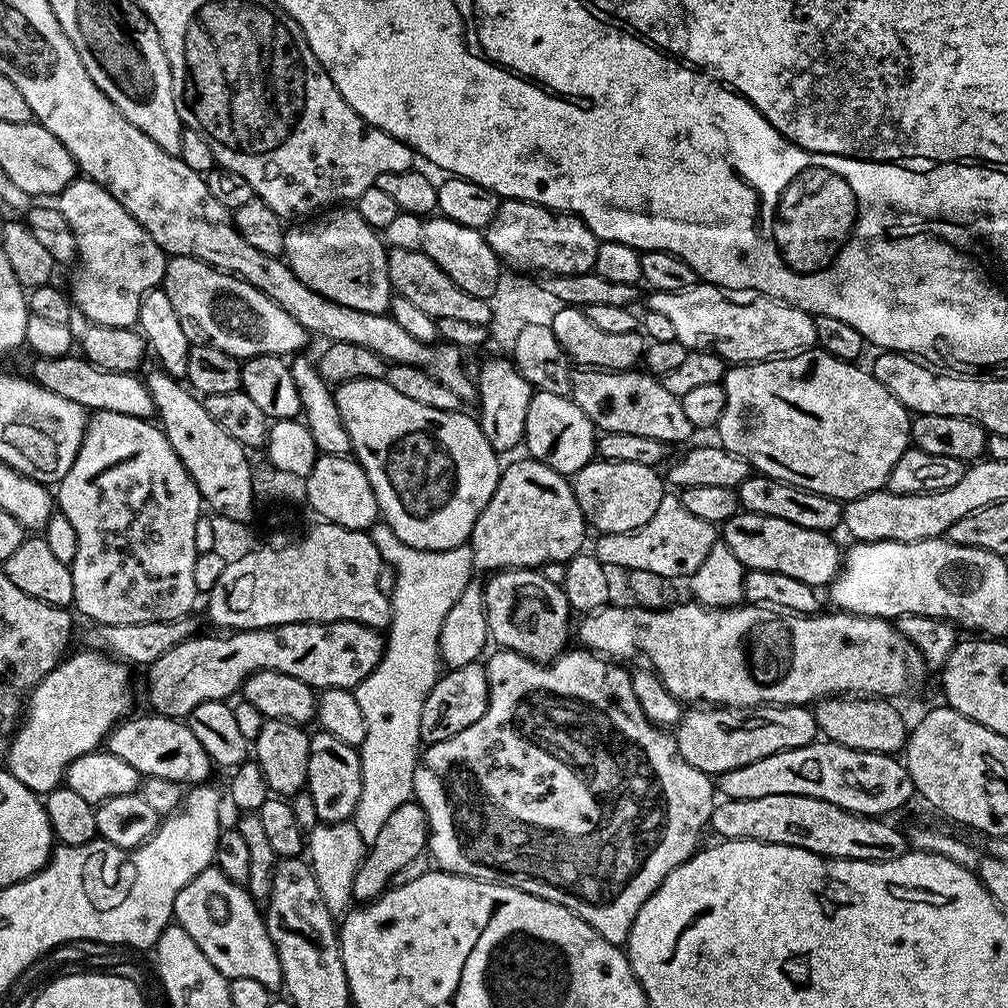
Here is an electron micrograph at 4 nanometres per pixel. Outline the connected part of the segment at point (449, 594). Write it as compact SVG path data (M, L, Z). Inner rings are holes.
M386 522L373 524L370 535L374 546L378 546L381 561L396 571L396 581L393 582L392 588L390 587L392 622L386 632L384 653L378 666L374 666L370 675L354 689L358 706L362 706L362 714L366 718L366 738L358 746L362 766L362 798L358 798L358 806L350 822L357 828L362 842L367 846L371 846L374 838L378 838L382 825L390 819L390 814L394 814L398 806L413 799L414 770L422 751L420 738L422 706L430 690L442 675L440 658L442 624L446 622L446 614L450 614L450 608L454 606L454 602L458 602L462 590L466 590L469 580L474 576L471 547L461 546L441 552L418 550L414 546L406 546L406 542L402 542Z

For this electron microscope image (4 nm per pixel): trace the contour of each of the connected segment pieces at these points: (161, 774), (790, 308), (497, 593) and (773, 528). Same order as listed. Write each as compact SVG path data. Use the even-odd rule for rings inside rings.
M133 715L121 720L108 734L106 751L118 754L118 758L123 758L128 765L134 766L141 777L166 778L181 786L205 783L214 770L214 763L189 725L175 716L147 715Z
M698 282L693 288L683 288L677 292L652 292L647 307L666 314L675 327L676 339L681 340L690 350L717 352L729 362L755 362L770 360L781 356L794 356L817 347L814 317L803 312L798 306L787 304L784 300L770 294L762 294L749 288L722 288L719 284Z
M506 568L491 573L484 584L488 634L501 649L512 649L528 659L551 662L569 647L570 609L563 587L548 582L543 571Z
M743 510L722 526L722 543L734 550L734 558L738 558L745 569L786 574L786 578L798 578L798 582L806 582L817 590L823 589L823 584L824 587L831 585L840 572L842 548L832 538L826 532L806 530L806 526L794 526L794 522L786 522L786 518L774 518Z

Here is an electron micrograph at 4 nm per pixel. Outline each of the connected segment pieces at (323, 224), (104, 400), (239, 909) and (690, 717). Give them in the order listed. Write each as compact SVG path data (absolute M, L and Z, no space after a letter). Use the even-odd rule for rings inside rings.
M352 206L325 211L316 219L289 227L284 233L284 256L292 267L292 273L318 294L328 296L342 306L387 313L394 295L394 286L388 277L386 244L377 229L362 222Z
M69 354L58 358L42 356L33 361L31 379L42 385L45 391L58 394L62 398L70 398L70 402L78 402L78 406L86 410L126 414L139 420L149 419L153 415L152 395L147 383L139 375L102 370L80 354Z
M216 866L208 868L194 878L178 894L175 923L181 924L198 942L202 954L210 958L212 965L229 980L234 978L255 978L270 990L276 990L284 983L282 966L274 942L268 933L265 917L258 909L247 887L236 884Z
M762 704L755 708L727 706L692 706L675 725L674 737L682 759L708 773L716 768L720 773L750 766L758 758L770 758L782 750L798 750L817 743L820 727L815 711L802 704Z

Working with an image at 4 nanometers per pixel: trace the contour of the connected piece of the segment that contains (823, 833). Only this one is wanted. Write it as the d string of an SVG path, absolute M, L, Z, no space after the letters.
M770 794L766 798L721 799L712 812L710 828L717 832L717 837L725 840L757 840L763 844L785 844L810 850L819 856L829 856L831 860L893 860L909 851L910 841L904 832L900 833L894 825L887 824L886 821L884 818L848 812L836 804L818 798L794 794Z

